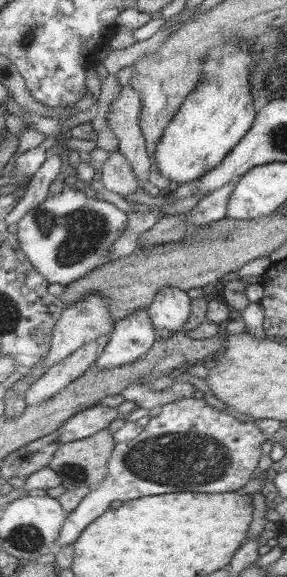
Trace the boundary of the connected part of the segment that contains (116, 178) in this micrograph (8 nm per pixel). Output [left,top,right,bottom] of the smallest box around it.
[100,150,139,197]

